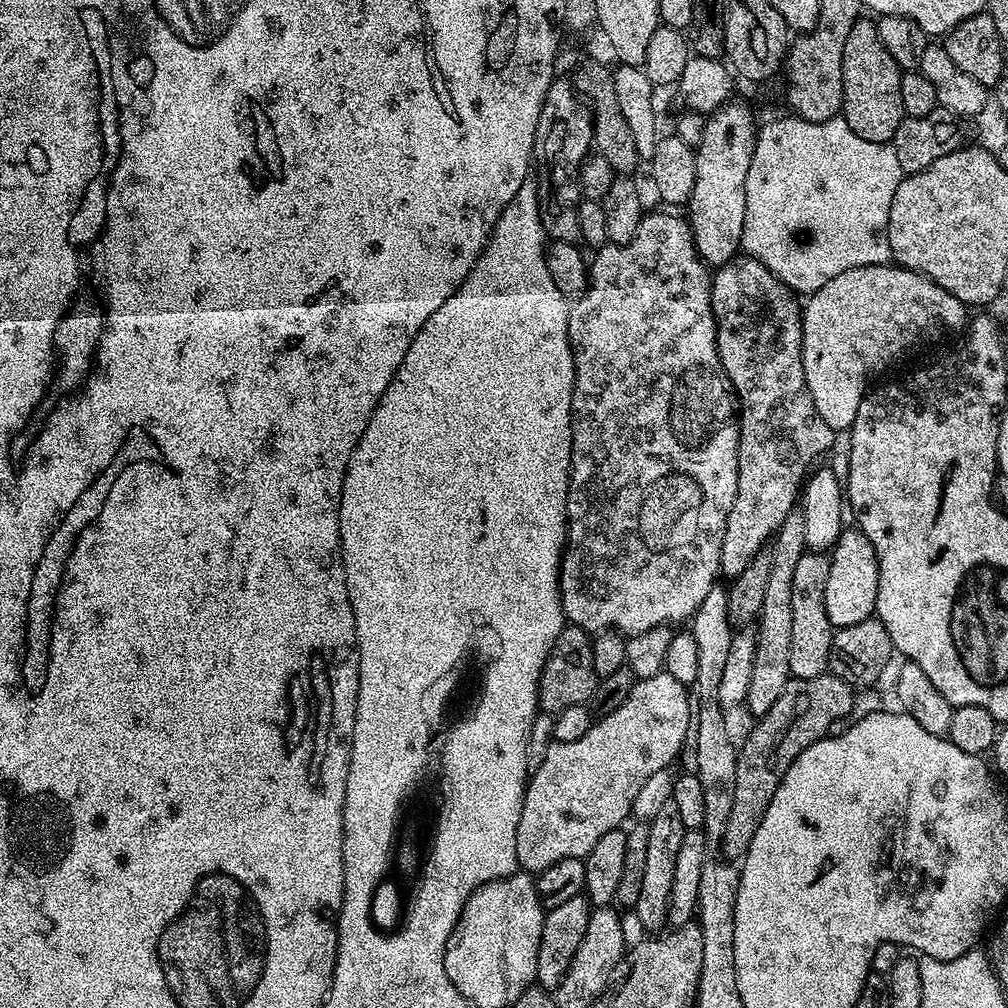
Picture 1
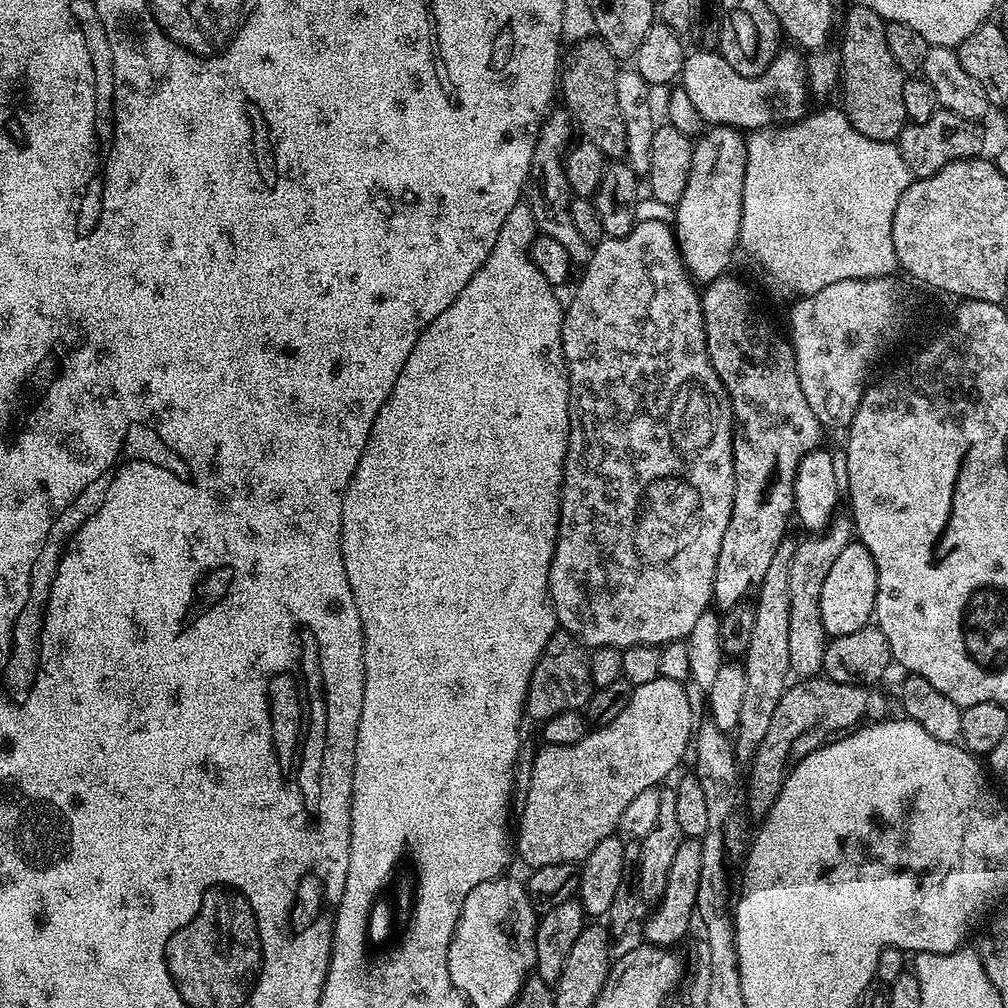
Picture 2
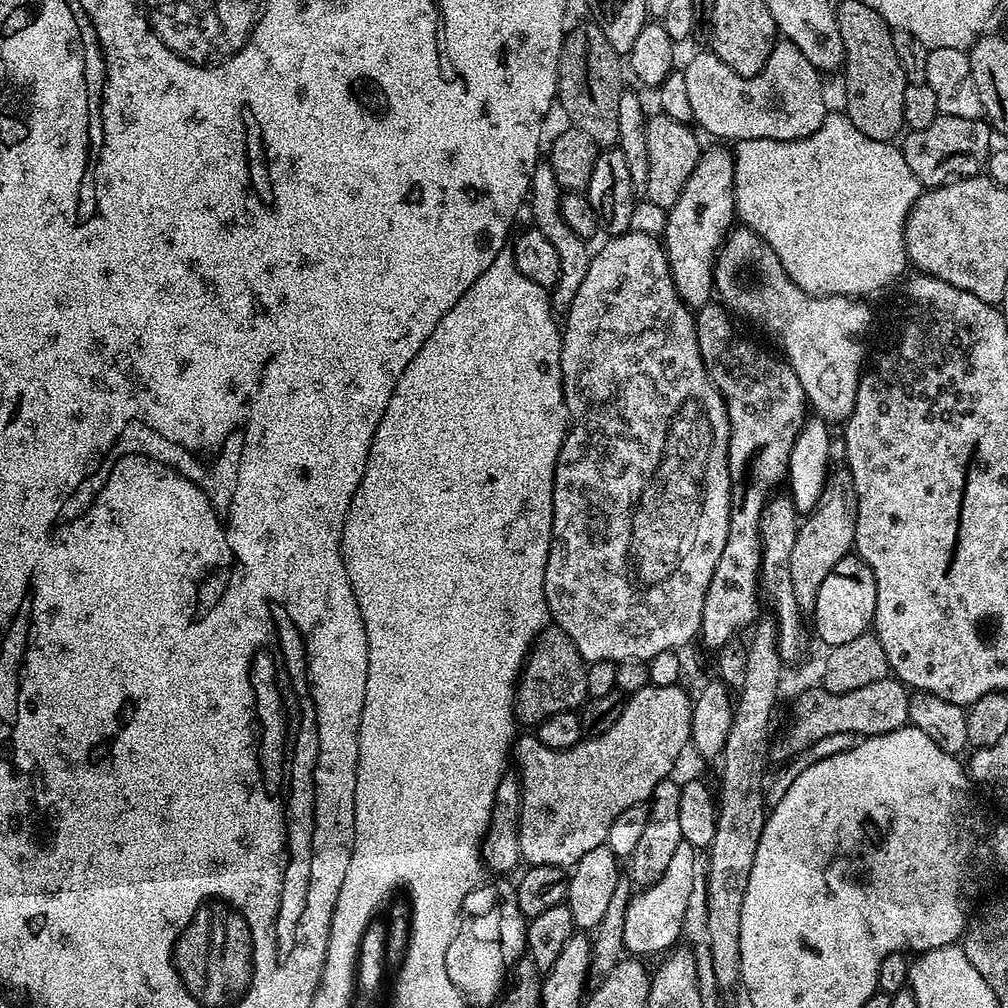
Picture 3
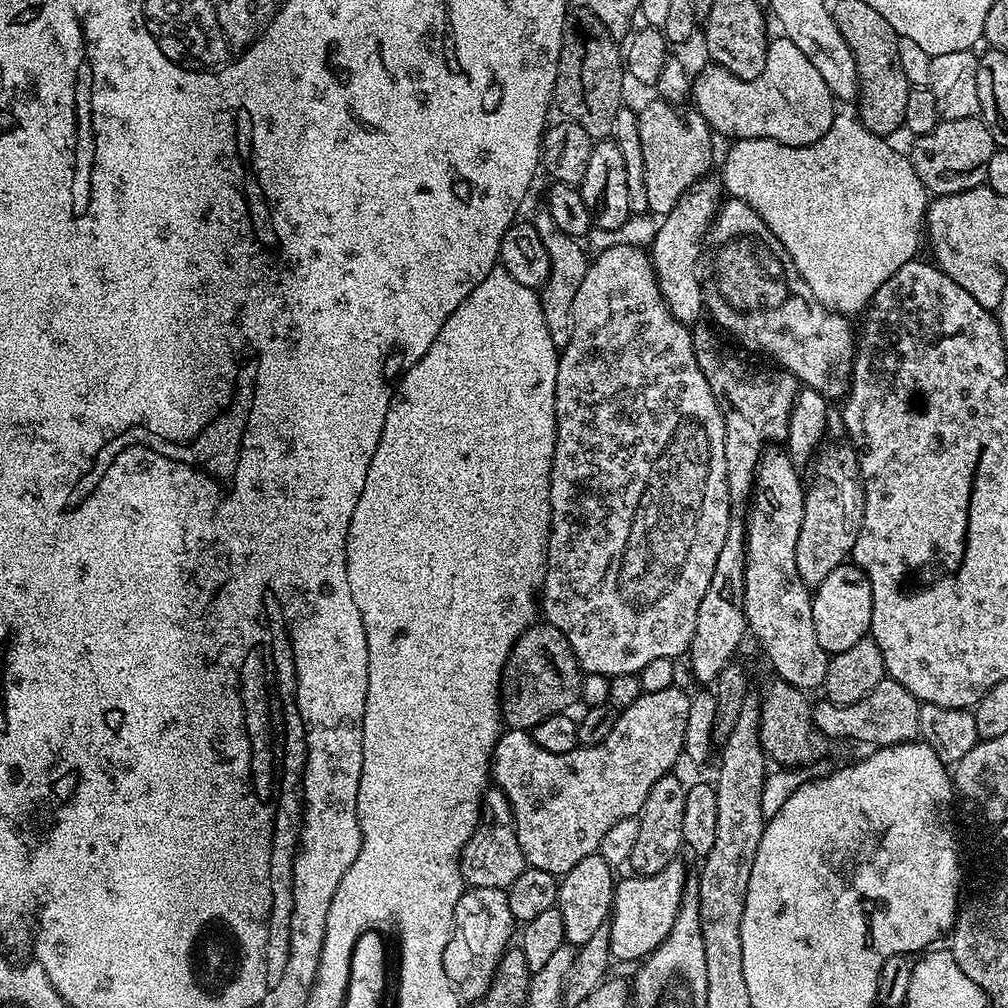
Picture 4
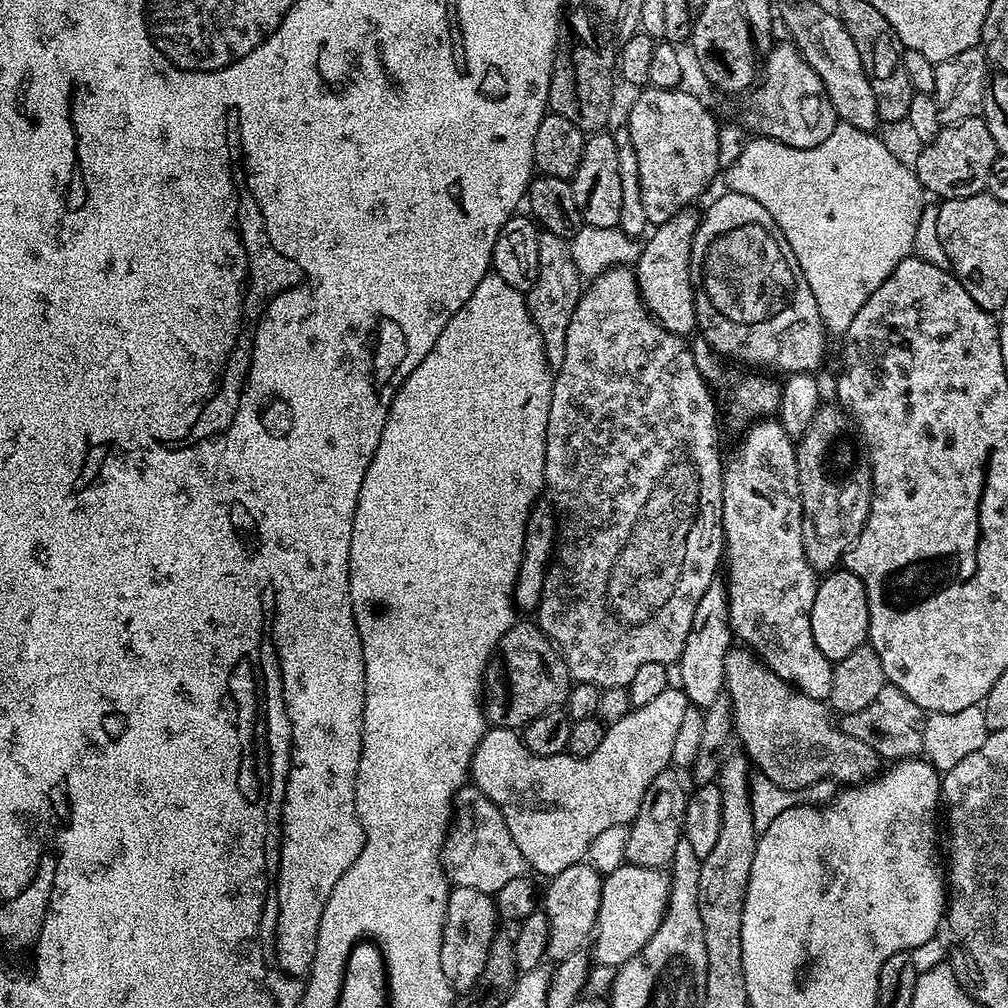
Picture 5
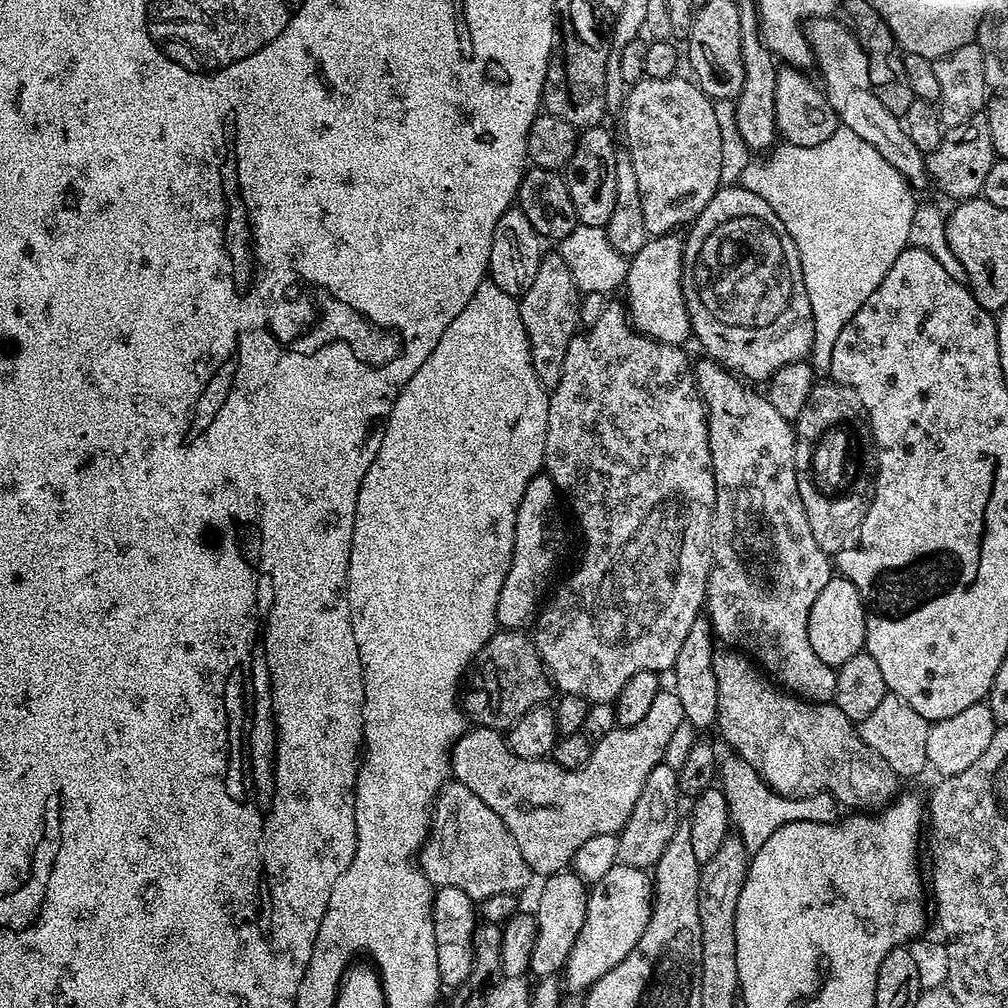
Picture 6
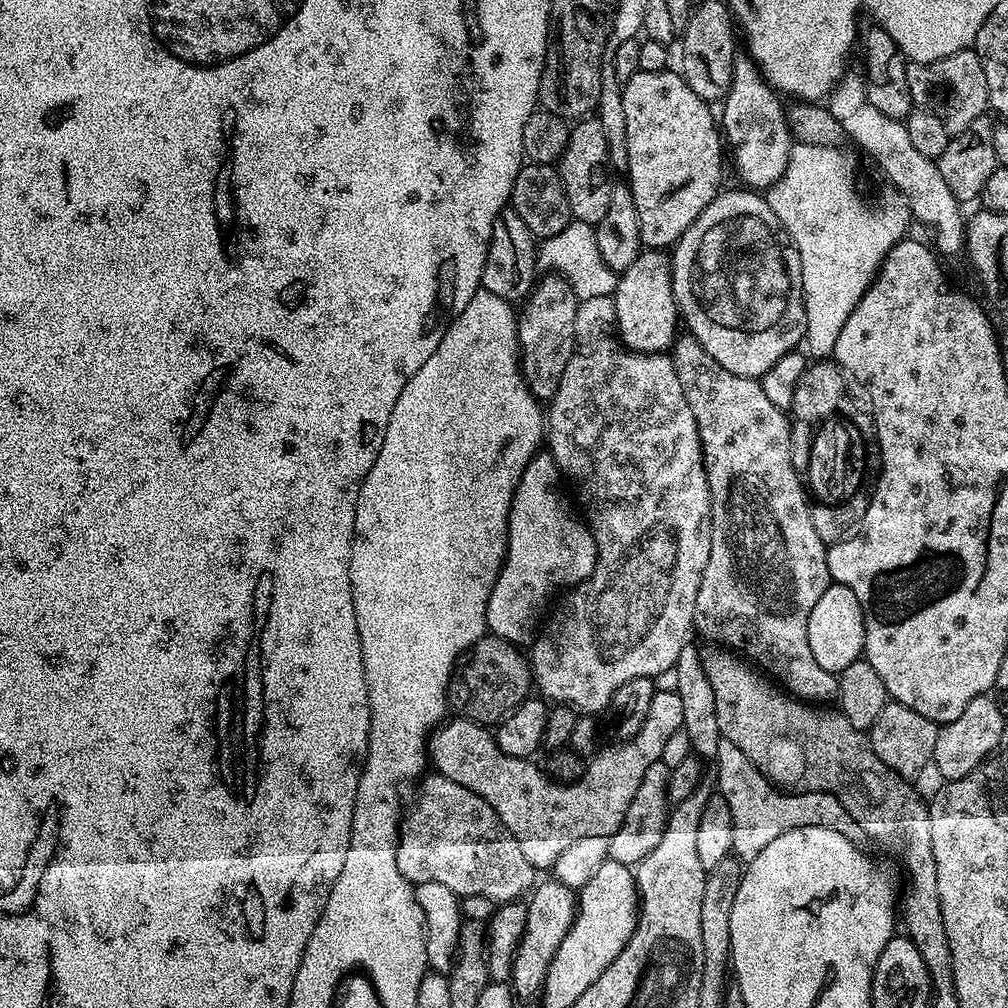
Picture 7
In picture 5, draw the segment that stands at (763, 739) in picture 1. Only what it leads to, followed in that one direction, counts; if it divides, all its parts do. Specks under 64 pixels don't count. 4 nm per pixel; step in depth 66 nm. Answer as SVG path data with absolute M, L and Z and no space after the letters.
M885 683L882 690L878 690L878 698L870 702L862 710L845 712L839 717L838 723L850 738L858 738L858 742L866 742L876 752L877 756L888 762L898 760L910 760L919 757L924 750L924 721L926 713L902 690L898 690L894 685Z

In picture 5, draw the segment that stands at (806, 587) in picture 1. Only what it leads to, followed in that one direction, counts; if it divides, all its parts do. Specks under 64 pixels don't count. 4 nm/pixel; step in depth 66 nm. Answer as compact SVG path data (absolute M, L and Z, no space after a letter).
M821 406L816 409L810 426L795 441L796 465L798 466L798 486L800 487L800 501L802 502L802 538L806 558L810 566L817 573L824 574L835 569L844 559L845 552L852 547L854 541L860 537L866 526L866 518L870 514L872 505L872 489L867 483L860 480L835 480L828 473L830 469L830 457L833 455L834 445L843 437L843 432L850 428L850 417L843 407L827 408Z

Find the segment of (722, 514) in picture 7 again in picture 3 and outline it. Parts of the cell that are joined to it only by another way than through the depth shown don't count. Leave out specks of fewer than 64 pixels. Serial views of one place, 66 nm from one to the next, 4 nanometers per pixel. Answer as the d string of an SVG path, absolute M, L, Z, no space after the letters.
M783 494L773 495L764 508L763 518L761 520L760 533L760 587L763 595L768 595L770 603L776 607L774 619L776 622L776 637L778 638L778 650L780 651L781 661L785 665L792 664L795 660L800 660L804 656L804 651L808 648L808 636L810 640L810 632L804 629L805 613L800 611L798 606L798 598L794 598L794 585L790 582L790 550L794 550L794 542L796 541L796 529L798 527L798 513L796 506L792 501L791 495Z

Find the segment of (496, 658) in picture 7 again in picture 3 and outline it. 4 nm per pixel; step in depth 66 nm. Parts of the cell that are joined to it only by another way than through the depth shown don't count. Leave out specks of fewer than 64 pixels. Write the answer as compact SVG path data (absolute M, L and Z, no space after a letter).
M555 626L543 628L528 651L528 659L516 682L514 715L517 721L535 726L550 718L550 714L577 711L589 699L587 673L588 664L582 654L578 654L578 646L574 646L570 634Z

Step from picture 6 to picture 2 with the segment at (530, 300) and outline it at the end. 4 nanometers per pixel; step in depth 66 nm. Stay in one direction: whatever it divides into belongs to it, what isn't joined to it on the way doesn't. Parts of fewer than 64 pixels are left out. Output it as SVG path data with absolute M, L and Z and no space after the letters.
M553 111L540 127L540 137L534 146L532 175L526 185L526 203L537 229L543 235L555 238L566 254L570 254L573 265L583 266L592 257L593 245L588 244L586 238L581 238L574 222L570 222L570 206L574 197L564 173L566 153L574 140L574 121L567 111L559 111Z

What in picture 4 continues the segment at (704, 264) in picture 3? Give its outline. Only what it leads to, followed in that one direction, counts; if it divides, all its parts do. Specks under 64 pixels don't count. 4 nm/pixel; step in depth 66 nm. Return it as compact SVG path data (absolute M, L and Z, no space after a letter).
M709 174L703 180L694 182L694 186L690 186L690 190L682 194L682 198L678 198L678 206L674 206L674 210L670 210L670 214L659 221L656 237L650 245L656 281L666 306L674 314L674 318L678 318L678 322L689 326L697 323L705 311L698 269L700 254L704 251L704 238L722 203L722 184L714 176Z

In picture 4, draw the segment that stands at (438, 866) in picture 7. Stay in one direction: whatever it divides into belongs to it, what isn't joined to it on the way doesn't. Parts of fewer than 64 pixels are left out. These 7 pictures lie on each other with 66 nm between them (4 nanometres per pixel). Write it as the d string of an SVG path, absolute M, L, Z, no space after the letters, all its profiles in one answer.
M492 786L484 793L480 823L460 852L460 872L473 888L503 888L512 885L514 878L525 867L522 846L518 846L518 834L512 807L503 788Z

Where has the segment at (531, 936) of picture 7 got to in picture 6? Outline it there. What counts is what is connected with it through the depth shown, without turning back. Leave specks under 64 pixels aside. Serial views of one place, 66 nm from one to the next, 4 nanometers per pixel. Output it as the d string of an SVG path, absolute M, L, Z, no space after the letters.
M575 870L554 872L543 883L534 907L538 938L534 938L534 954L530 954L530 972L536 978L556 976L570 958L570 950L574 950L574 942L586 922L590 891L589 885Z

